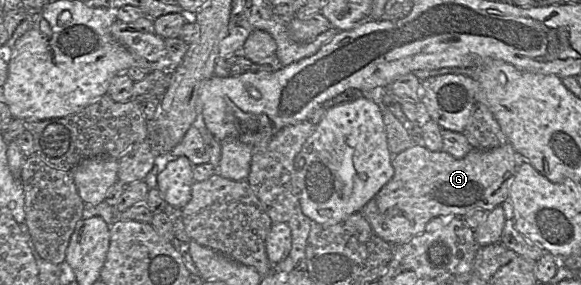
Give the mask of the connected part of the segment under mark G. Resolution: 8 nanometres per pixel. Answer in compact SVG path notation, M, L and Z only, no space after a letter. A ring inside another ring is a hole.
M508 142L494 149L472 149L462 159L456 159L445 151L431 151L424 144L414 144L393 155L392 166L392 179L361 209L373 232L392 245L403 244L421 234L434 218L461 218L478 209L489 212L501 207L508 200L516 170L515 150Z

